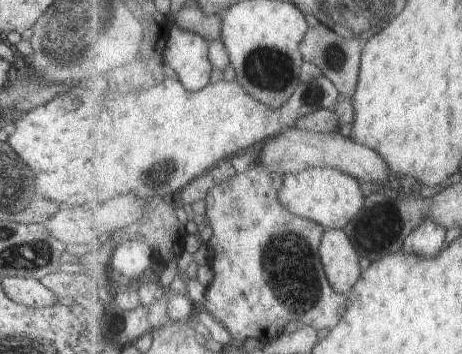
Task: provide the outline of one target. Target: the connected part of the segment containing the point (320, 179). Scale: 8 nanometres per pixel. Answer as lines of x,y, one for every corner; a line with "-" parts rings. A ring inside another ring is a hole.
314,167
285,176
280,193
283,205
300,216
312,218
327,229
344,229
345,226
364,208
367,197
355,176
334,167

